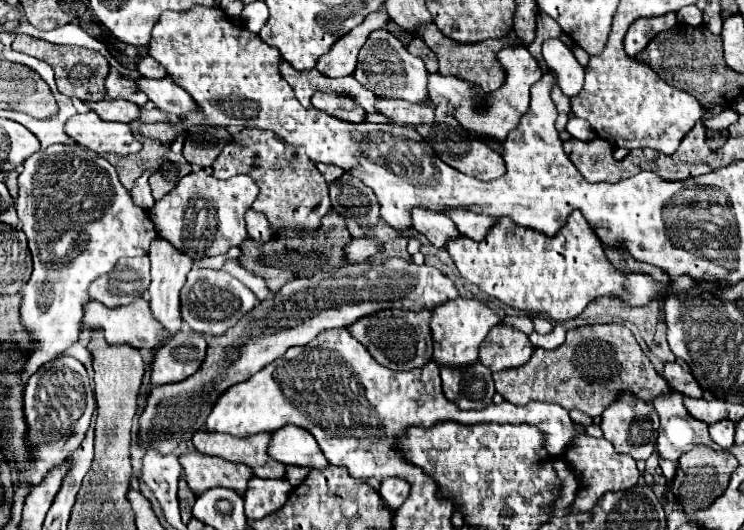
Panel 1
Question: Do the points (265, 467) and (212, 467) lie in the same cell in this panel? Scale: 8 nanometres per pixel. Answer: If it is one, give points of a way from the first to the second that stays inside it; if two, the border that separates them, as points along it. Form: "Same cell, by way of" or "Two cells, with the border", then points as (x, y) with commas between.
Two cells, with the border (191, 446), (194, 446), (199, 452), (207, 456), (219, 457), (227, 462), (247, 464), (247, 466), (253, 469), (256, 477)

